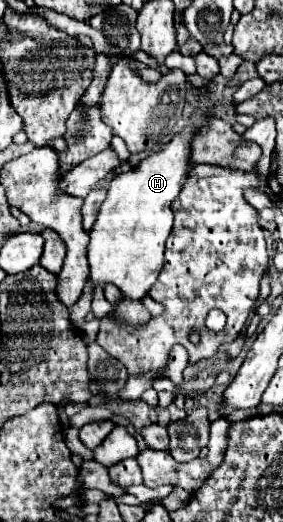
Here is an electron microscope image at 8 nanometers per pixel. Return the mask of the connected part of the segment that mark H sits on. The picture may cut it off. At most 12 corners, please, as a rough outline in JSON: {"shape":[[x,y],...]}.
{"shape":[[188,125],[116,173],[90,229],[94,285],[114,283],[114,317],[142,325],[140,299],[164,265],[192,141]]}

